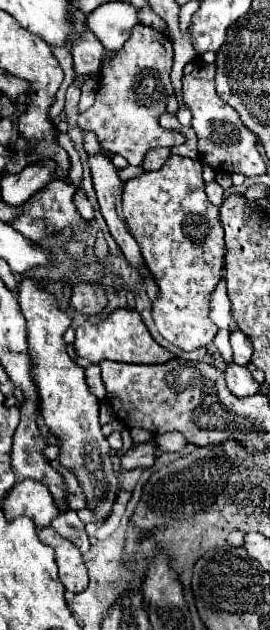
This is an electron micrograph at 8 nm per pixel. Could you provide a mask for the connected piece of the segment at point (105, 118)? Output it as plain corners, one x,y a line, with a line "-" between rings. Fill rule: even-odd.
138,23
126,45
120,51
114,51
106,65
102,65
96,101
88,111
78,115
78,125
88,125
96,133
104,151
126,157
130,165
140,165
142,155
152,147
184,144
183,134
158,125
158,117
166,111
166,99
174,91
170,83
172,61
174,51
170,37

